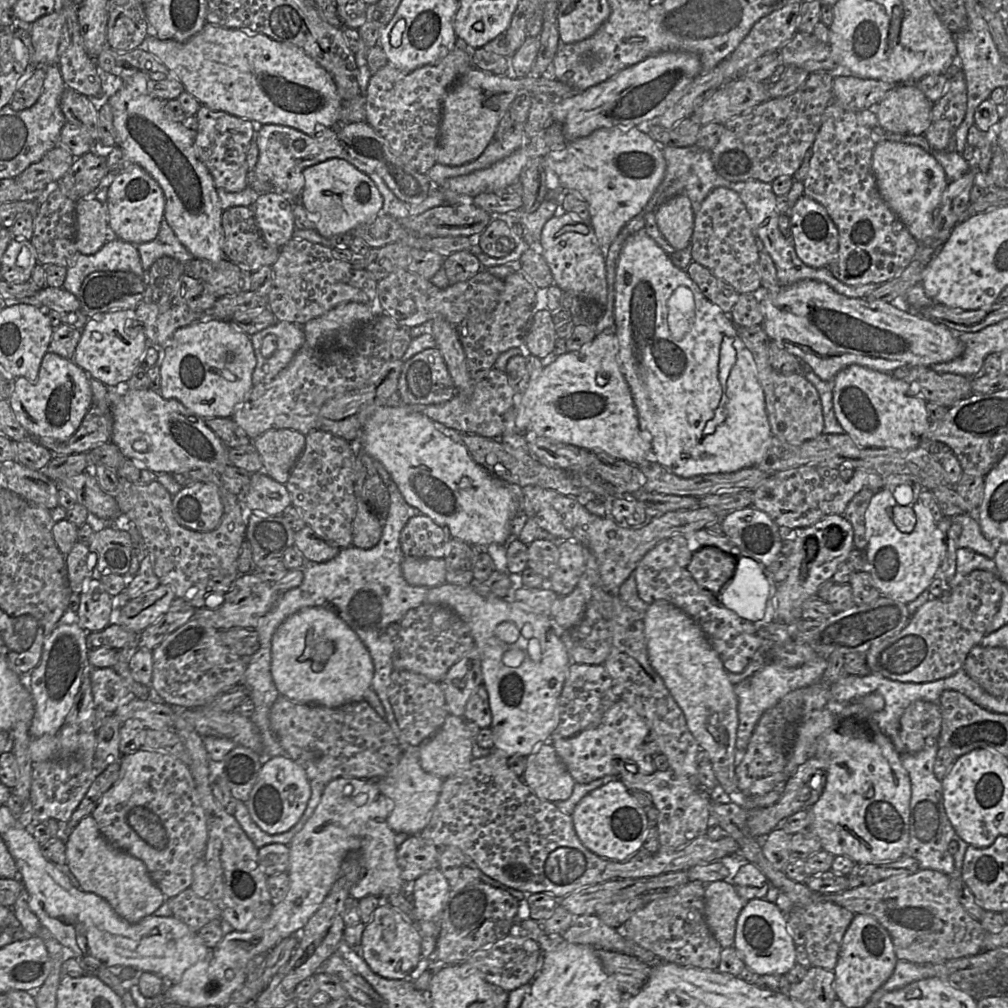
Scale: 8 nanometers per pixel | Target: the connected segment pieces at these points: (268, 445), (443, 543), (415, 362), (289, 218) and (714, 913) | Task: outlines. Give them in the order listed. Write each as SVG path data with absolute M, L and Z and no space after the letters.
M272 429L252 440L263 462L263 471L285 485L305 447L305 435L293 429Z
M418 513L411 517L400 534L404 555L444 558L452 537L429 516Z
M437 347L425 349L405 361L398 381L404 404L432 405L450 400L456 388Z
M272 191L258 195L252 209L264 239L280 249L294 237L295 221L287 195Z
M724 880L706 884L705 919L722 948L734 945L737 918L746 902L733 885Z

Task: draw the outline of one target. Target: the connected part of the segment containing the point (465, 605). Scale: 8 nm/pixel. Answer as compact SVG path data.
M445 582L440 586L429 588L425 602L451 608L469 625L481 655L482 684L489 696L494 748L504 751L508 756L520 754L527 757L539 745L551 740L557 727L559 700L571 658L562 638L555 633L553 627L550 627L553 618L535 613L523 602L514 600L515 590L512 586L506 598L486 598L472 585L459 586Z

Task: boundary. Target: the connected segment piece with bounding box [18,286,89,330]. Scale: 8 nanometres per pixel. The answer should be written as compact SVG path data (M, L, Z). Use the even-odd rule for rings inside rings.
M45 286L30 298L18 299L38 307L47 307L58 312L62 323L82 330L88 321L78 297L63 287Z

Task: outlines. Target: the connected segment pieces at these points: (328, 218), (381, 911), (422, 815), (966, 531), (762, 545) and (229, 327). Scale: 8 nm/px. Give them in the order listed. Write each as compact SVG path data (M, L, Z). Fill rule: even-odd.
M331 158L309 166L303 170L303 175L305 185L297 200L314 223L314 230L325 238L348 233L381 213L383 198L372 179L344 159Z
M389 902L381 903L373 913L371 921L365 926L362 936L363 958L376 974L387 979L410 979L409 976L421 960L421 935L415 925L405 913Z
M403 745L402 756L395 768L386 776L374 781L381 793L393 802L393 809L388 816L388 824L395 833L420 834L430 822L443 781L444 779L423 770L420 764L419 746Z
M956 514L949 516L949 519L962 527L961 535L956 539L957 548L969 548L990 559L994 558L1000 542L988 539L977 519L968 514Z
M754 506L726 510L722 530L741 550L742 555L770 566L781 552L780 526Z
M212 319L183 326L163 346L161 396L178 400L204 419L231 417L254 385L252 375L257 360L250 336L231 321ZM229 353L233 353L230 362L227 361Z

